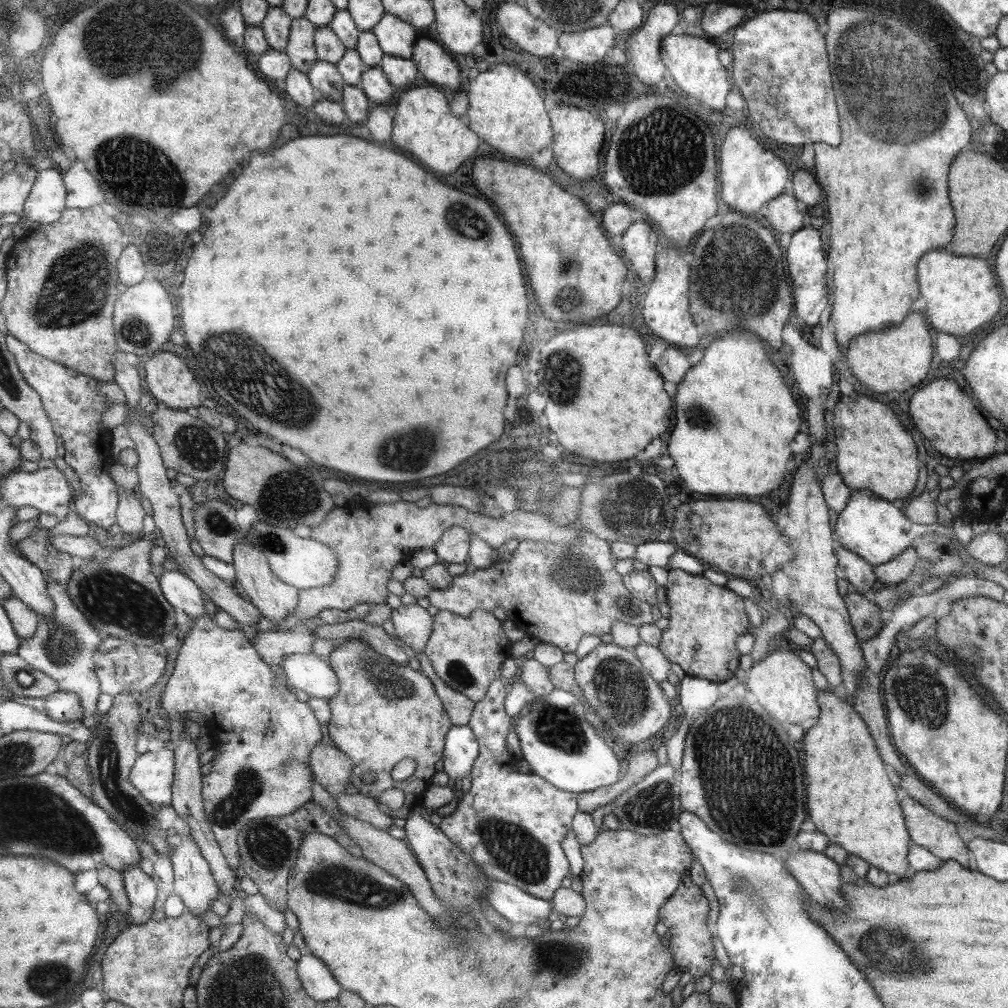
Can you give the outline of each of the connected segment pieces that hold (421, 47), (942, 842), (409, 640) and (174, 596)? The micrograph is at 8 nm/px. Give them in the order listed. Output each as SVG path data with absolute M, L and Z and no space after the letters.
M422 37L413 48L411 59L424 78L434 86L458 90L460 86L460 70L452 56L444 51L444 46L432 39Z
M903 797L901 803L913 844L923 846L943 861L956 860L966 868L973 867L969 845L958 834L957 825L946 822L912 797Z
M402 605L392 611L394 636L416 653L424 653L432 633L432 616L419 605Z
M176 570L162 572L159 577L161 592L173 608L182 609L192 620L200 619L205 613L203 592L186 574Z

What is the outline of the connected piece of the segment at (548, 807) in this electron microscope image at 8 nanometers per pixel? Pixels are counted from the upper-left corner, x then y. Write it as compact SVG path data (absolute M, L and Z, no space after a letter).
M496 678L480 700L475 703L473 714L469 720L469 728L473 730L479 741L480 755L472 770L472 786L466 794L459 794L459 805L456 811L443 817L439 828L466 854L474 860L474 864L488 878L513 884L532 896L552 900L562 881L571 871L569 859L562 848L562 840L566 832L573 828L573 819L580 810L578 795L556 788L549 781L536 774L520 774L514 772L512 764L516 757L506 748L506 734L512 726L509 713L506 712L505 701L513 690L512 680Z

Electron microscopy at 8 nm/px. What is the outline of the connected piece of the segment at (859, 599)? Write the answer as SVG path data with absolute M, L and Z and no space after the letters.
M848 594L844 600L858 640L863 643L875 638L885 626L887 616L872 602L871 595Z

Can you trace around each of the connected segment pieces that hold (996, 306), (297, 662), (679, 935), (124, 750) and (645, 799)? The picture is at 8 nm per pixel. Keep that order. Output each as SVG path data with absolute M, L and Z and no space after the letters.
M948 248L930 251L926 252L917 264L920 294L926 300L923 313L928 316L930 323L934 324L936 334L940 330L952 336L968 336L998 314L1002 306L998 280L990 266L980 258L957 256Z
M297 653L288 656L280 665L286 674L285 686L303 690L312 698L330 700L338 694L338 677L327 659L314 653Z
M690 872L684 876L681 886L677 892L661 908L661 921L668 927L670 936L670 951L673 952L673 964L680 967L682 972L689 972L692 981L710 974L708 970L712 968L714 960L714 944L712 944L712 934L708 932L706 920L708 914L708 899L702 896L700 886L694 884L689 876Z
M126 692L114 698L110 711L102 714L100 724L93 728L95 738L92 740L93 743L87 755L90 766L94 768L92 770L94 772L94 794L96 794L96 802L105 808L115 821L118 821L126 830L130 828L135 840L138 836L144 838L144 842L156 848L158 857L166 856L166 854L171 856L173 847L170 847L169 841L160 833L156 819L154 819L157 807L148 802L136 787L132 787L128 779L128 774L139 756L136 752L136 732L141 730L138 728L140 722L142 719L138 700L130 692Z
M668 761L664 765L656 767L639 783L632 785L612 802L612 812L618 818L621 828L652 835L670 830L674 822L678 822L678 816L682 812L682 800L680 798L681 770L674 770Z

